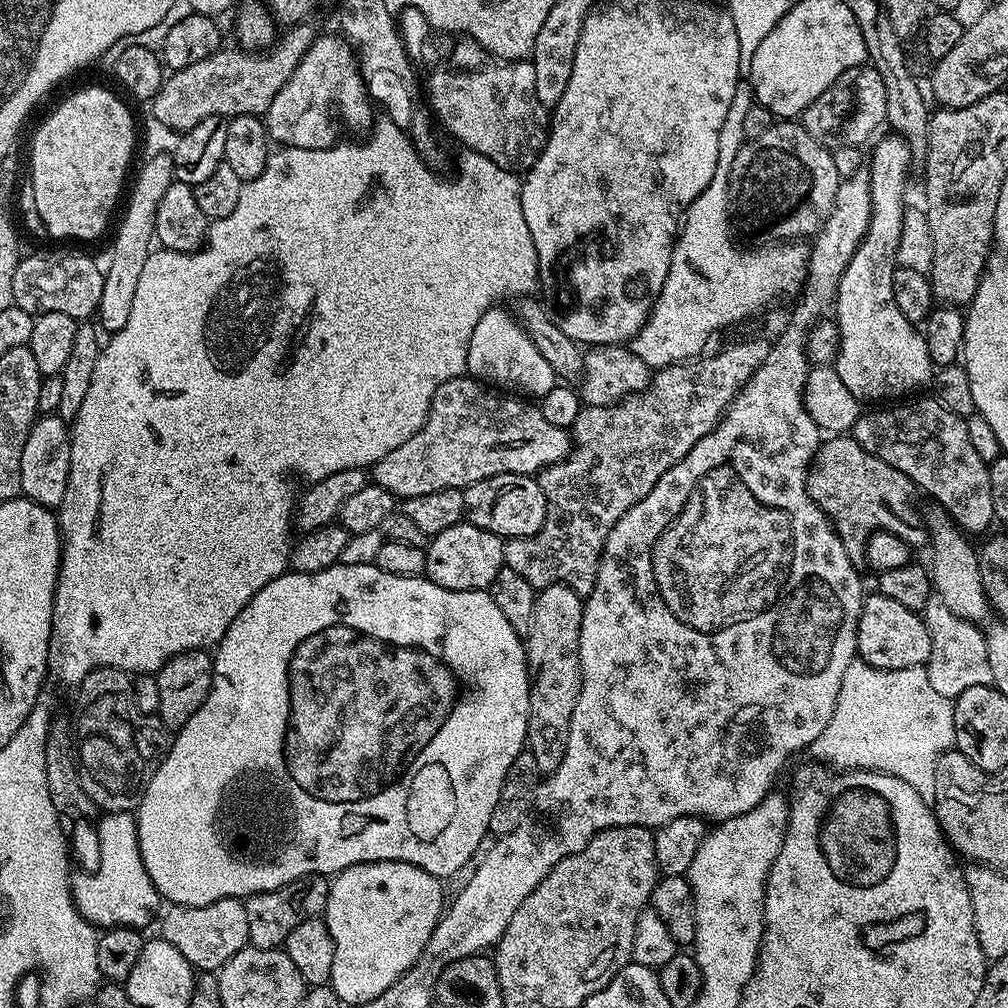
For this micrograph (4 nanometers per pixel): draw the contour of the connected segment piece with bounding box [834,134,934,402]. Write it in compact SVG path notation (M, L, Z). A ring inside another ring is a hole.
M888 134L884 140L884 152L876 152L870 156L870 171L872 174L872 217L870 218L870 226L868 233L864 236L864 241L858 246L858 250L854 250L854 258L850 258L850 262L846 266L846 270L842 274L842 282L838 284L838 294L836 295L836 303L834 305L834 319L840 330L840 349L836 355L835 369L838 378L842 378L842 383L846 385L846 390L850 390L850 394L854 394L857 400L867 402L867 400L884 400L880 402L892 402L897 398L907 397L909 394L916 394L919 388L927 389L931 385L934 375L934 365L930 358L930 350L926 350L926 342L924 341L924 333L917 325L910 322L910 318L906 318L906 314L902 314L902 310L898 310L898 302L894 302L894 282L898 265L896 263L896 255L898 254L898 242L902 238L902 226L904 225L904 210L906 201L904 201L904 191L908 188L908 167L914 164L912 151L908 149L908 143L904 141L903 136L899 134Z

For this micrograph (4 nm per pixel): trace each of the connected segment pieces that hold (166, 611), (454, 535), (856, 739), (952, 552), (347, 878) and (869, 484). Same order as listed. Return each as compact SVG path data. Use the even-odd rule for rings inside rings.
M380 118L373 123L367 133L368 140L361 144L343 144L337 142L331 148L286 148L280 152L273 151L266 162L266 170L258 178L247 181L242 195L238 198L238 206L234 206L234 214L226 214L226 218L209 223L206 243L202 250L194 252L169 252L167 250L153 251L146 258L146 266L142 266L142 275L138 281L138 291L134 294L134 306L130 310L130 319L122 330L111 333L106 343L100 349L98 366L94 366L94 378L90 378L90 390L86 390L86 398L82 401L82 410L78 410L76 419L71 421L70 435L70 478L66 498L58 509L58 523L62 533L62 555L60 558L60 575L56 577L56 593L52 607L52 637L48 647L48 663L51 675L57 676L64 684L79 686L88 674L96 668L116 668L127 674L155 674L170 658L183 652L208 650L219 644L226 634L230 622L238 618L238 614L274 578L284 575L289 567L288 554L290 539L288 527L294 524L294 496L292 500L292 484L288 479L292 472L301 472L305 481L315 482L347 468L371 469L390 450L398 450L406 438L410 438L428 417L434 394L442 382L450 382L450 378L465 375L468 370L468 347L470 334L474 334L474 326L478 326L478 318L486 314L488 308L497 302L502 302L506 296L524 298L537 291L540 283L540 263L534 250L534 238L530 238L530 226L524 224L522 218L522 202L520 201L521 177L514 172L507 172L502 166L495 164L477 152L461 151L460 161L456 164L456 177L453 180L443 180L424 159L416 152L412 139L403 128L399 128L393 120Z
M462 522L458 526L450 526L450 530L442 530L442 534L429 539L424 576L446 590L478 592L491 589L494 578L498 578L498 570L506 567L504 545L501 537L473 524Z
M854 659L842 674L842 686L834 706L834 714L823 734L812 743L810 752L820 760L833 764L836 770L863 770L885 772L910 782L914 790L926 801L936 798L936 767L943 752L955 745L953 701L938 694L930 686L927 667L886 670L870 666L865 660Z
M940 514L930 524L930 544L932 540L932 564L930 575L935 595L943 601L958 618L966 618L974 625L983 625L983 620L990 616L988 599L982 586L980 558L977 549L968 540L969 537L947 515Z
M366 862L355 864L331 877L328 886L328 905L324 907L322 917L330 930L330 938L334 938L334 966L332 967L332 988L338 994L341 1005L358 1006L362 1002L370 1002L382 994L382 990L390 990L414 962L424 952L426 942L430 942L430 934L438 926L440 917L444 915L446 896L441 877L432 876L413 864L406 862Z
M836 434L825 439L821 443L820 451L816 453L814 467L808 473L810 498L827 514L832 527L836 529L836 533L846 546L846 554L850 554L852 563L857 566L864 564L864 551L868 545L868 539L874 532L889 532L899 540L905 540L910 546L916 546L923 540L925 543L926 520L924 524L915 502L912 501L912 492L914 493L912 479L905 472L891 468L882 458L868 453L848 434Z

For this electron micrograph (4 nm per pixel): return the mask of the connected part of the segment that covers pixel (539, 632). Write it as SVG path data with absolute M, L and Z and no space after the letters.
M551 584L539 589L534 602L534 618L526 634L526 651L530 669L530 714L528 715L527 751L531 752L541 774L558 770L562 758L566 758L566 742L570 738L570 718L574 714L576 699L582 686L580 669L580 631L584 600L573 588L565 584Z

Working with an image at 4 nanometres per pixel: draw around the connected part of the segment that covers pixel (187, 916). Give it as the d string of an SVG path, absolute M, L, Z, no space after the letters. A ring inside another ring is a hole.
M235 896L206 906L177 904L159 917L159 924L159 935L163 940L170 942L170 946L174 946L174 950L178 950L178 954L200 972L216 972L248 944L244 900Z

